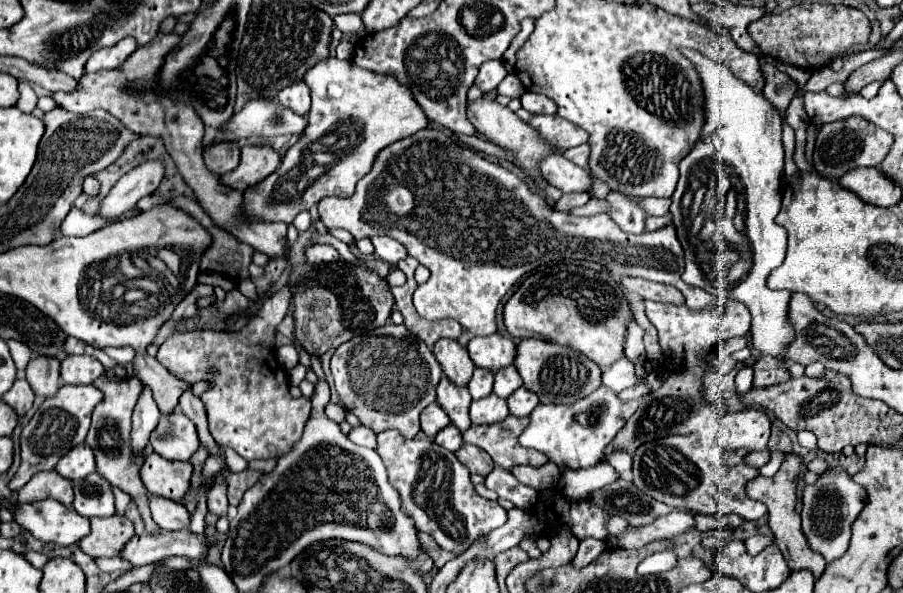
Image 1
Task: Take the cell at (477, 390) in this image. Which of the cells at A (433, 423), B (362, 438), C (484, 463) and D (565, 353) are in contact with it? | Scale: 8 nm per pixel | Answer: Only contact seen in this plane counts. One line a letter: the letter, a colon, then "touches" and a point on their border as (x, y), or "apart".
A: apart
B: apart
C: apart
D: apart

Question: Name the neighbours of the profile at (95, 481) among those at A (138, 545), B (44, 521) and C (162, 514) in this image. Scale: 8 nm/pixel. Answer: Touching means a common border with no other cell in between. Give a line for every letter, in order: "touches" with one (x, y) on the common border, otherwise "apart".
A: apart
B: touches (79, 513)
C: apart

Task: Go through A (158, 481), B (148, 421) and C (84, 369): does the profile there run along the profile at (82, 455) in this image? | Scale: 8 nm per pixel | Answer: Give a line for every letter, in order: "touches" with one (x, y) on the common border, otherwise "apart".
A: apart
B: apart
C: apart

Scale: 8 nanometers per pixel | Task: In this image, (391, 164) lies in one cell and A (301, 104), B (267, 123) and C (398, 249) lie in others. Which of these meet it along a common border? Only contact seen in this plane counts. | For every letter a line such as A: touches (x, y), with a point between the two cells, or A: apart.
A: apart
B: apart
C: touches (394, 239)

